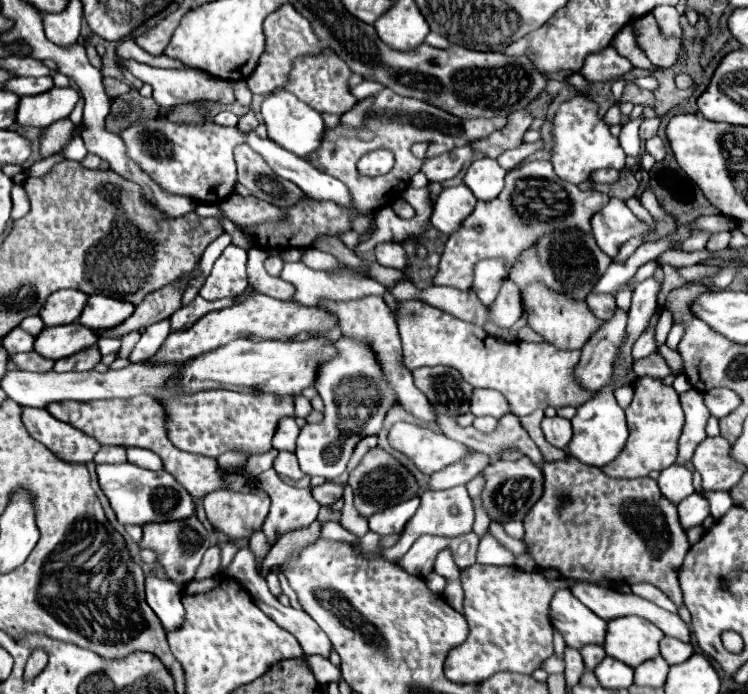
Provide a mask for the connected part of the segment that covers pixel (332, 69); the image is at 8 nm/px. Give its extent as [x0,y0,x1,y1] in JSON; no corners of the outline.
[284,48,356,116]

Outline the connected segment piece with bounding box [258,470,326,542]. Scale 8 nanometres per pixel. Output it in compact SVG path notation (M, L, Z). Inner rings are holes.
M266 470L258 476L260 490L272 498L272 508L268 520L264 522L264 534L270 542L276 542L282 534L304 528L317 519L320 505L312 500L312 488L323 484L323 477L313 477L310 488L294 488L280 480L274 470ZM284 512L284 514L280 514Z

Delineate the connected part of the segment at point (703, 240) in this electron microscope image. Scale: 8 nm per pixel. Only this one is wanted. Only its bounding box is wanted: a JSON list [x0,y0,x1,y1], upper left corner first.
[681,230,712,253]

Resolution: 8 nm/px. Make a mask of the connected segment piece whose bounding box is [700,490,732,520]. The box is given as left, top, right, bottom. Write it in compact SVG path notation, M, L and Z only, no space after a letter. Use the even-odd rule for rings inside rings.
M700 490L700 494L706 496L712 516L718 520L730 506L732 506L732 498L728 492L708 492L708 490Z

